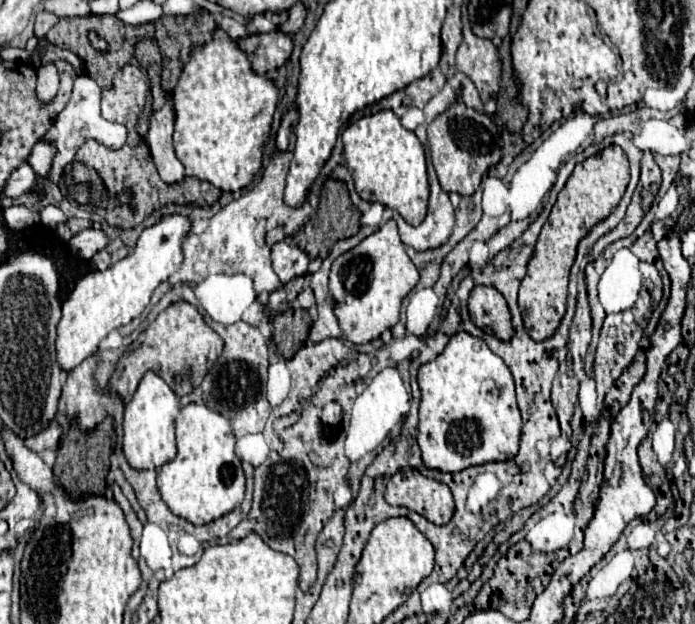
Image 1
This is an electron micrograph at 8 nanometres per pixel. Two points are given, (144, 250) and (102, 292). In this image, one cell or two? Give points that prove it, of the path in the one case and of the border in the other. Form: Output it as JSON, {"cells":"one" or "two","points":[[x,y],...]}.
{"cells":"one","points":[[123,283],[110,291]]}

